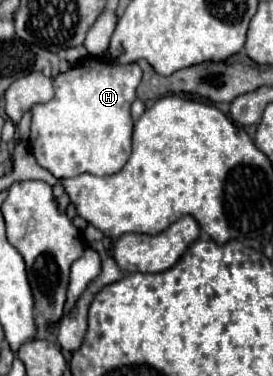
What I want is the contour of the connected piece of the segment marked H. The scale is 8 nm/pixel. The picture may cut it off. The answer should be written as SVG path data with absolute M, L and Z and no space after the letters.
M88 57L78 65L70 67L66 73L54 77L54 97L48 103L38 103L30 109L32 113L32 129L30 129L30 151L36 157L38 165L48 169L54 177L78 177L82 173L90 175L112 175L118 173L130 157L132 145L132 129L134 121L130 115L130 107L136 99L136 87L142 79L142 71L138 63L118 65L108 59Z

